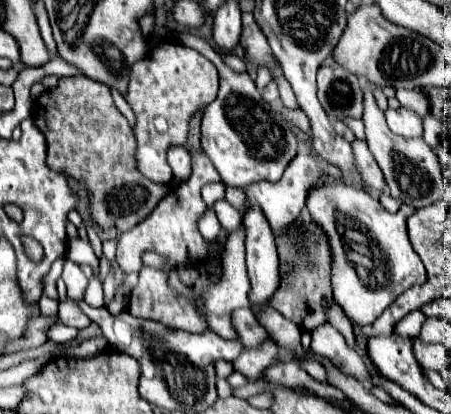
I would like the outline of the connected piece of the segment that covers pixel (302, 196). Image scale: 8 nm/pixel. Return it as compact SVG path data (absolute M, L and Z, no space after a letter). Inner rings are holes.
M300 143L300 149L298 149L296 157L288 163L288 167L286 167L286 171L284 171L284 175L282 175L280 181L274 181L274 183L270 183L270 181L258 181L258 183L248 185L244 189L244 193L248 195L248 199L252 197L252 201L256 201L262 207L268 223L272 225L272 231L282 231L290 223L302 221L302 211L306 207L306 193L308 193L308 189L312 185L320 183L320 177L324 173L328 173L328 175L332 175L336 179L344 179L344 173L338 167L334 167L330 163L324 163L320 157L314 155L314 151L308 145Z

